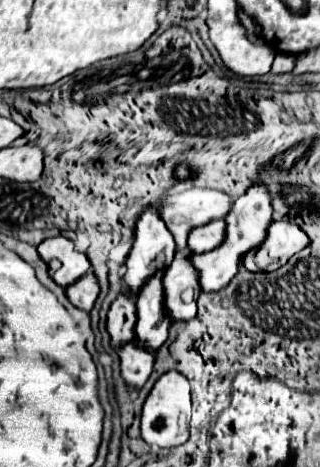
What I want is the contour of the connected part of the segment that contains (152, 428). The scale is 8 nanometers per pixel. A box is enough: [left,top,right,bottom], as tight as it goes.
[142,371,190,447]

